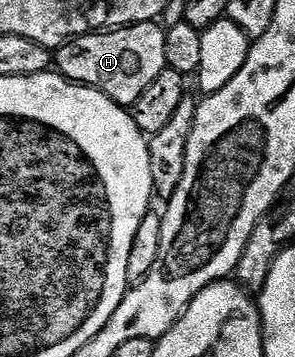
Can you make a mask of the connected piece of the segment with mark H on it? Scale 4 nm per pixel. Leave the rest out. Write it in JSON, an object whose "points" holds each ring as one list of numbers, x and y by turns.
{"points":[[157,22,134,23,131,27,116,27,79,35,57,48,56,71,71,83,96,89,113,103,130,109,140,93,144,93,144,89,148,89,148,85,152,85,152,81,156,81,156,77,167,70,165,40,166,32]]}

